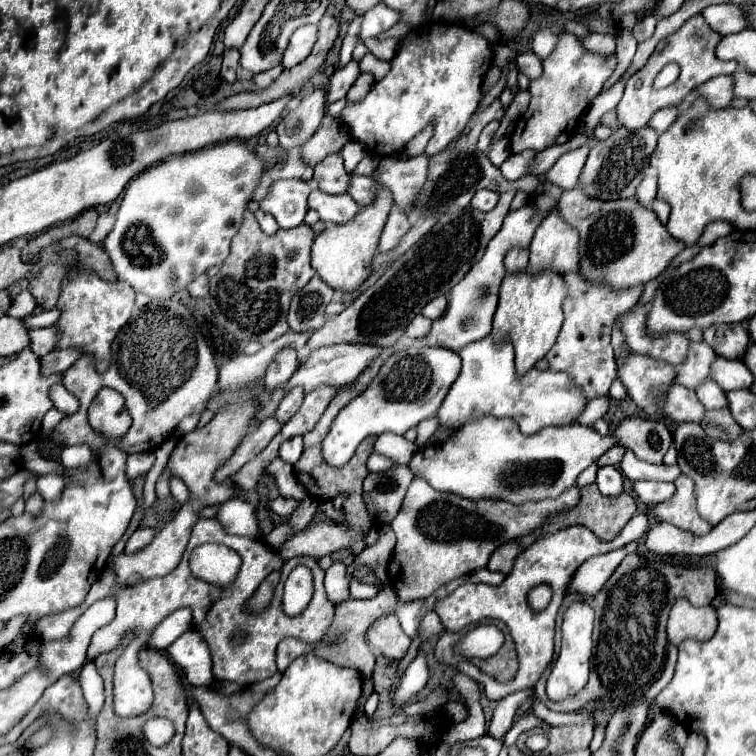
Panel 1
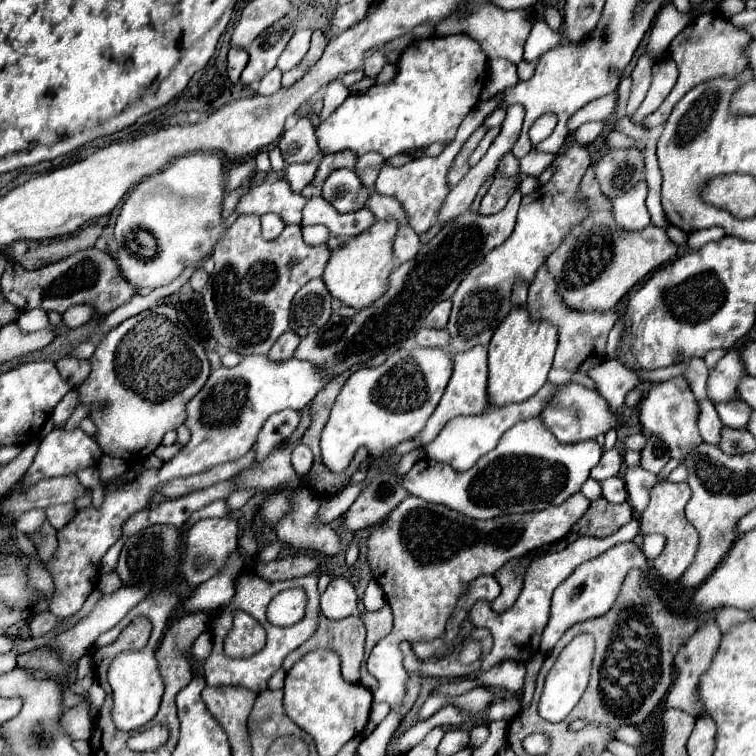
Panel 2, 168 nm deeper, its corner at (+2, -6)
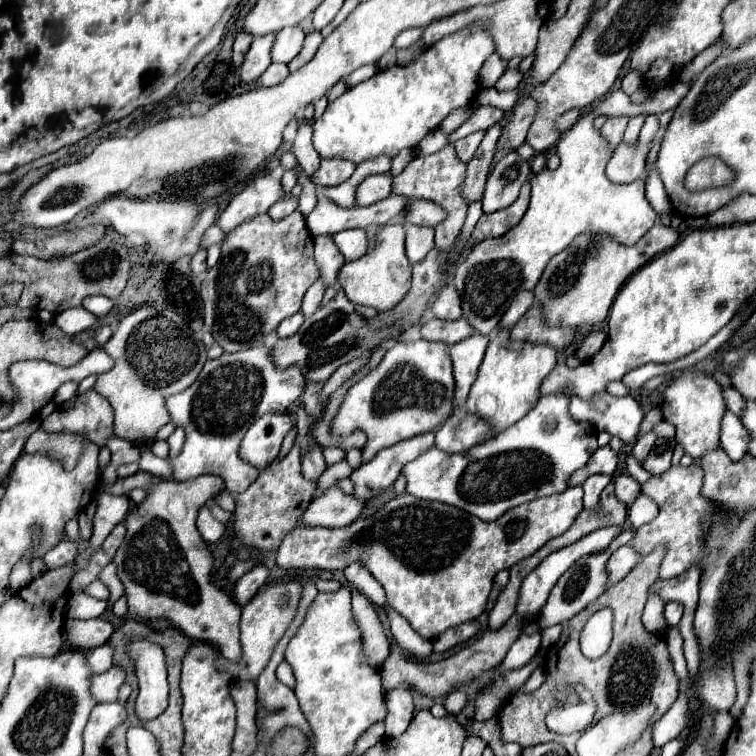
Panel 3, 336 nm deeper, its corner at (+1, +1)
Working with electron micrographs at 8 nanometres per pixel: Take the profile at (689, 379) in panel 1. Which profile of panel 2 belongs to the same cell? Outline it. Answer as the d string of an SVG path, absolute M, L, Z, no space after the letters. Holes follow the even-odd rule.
M729 350L717 364L715 370L709 372L707 390L713 402L737 400L739 398L739 380L747 376L743 368L743 360L739 358L739 350Z

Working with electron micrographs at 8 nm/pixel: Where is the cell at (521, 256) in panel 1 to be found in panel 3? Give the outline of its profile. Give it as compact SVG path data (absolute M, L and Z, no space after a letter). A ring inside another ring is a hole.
M520 291L516 297L514 297L514 301L512 301L512 305L508 307L508 311L504 313L504 317L502 317L502 321L500 321L500 327L512 327L526 311L528 311L528 307L534 303L534 293L532 291Z

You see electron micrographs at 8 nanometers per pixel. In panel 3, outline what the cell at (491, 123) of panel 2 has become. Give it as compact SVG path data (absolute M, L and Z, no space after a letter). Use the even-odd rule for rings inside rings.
M478 107L466 123L462 123L454 133L448 135L448 141L454 143L454 141L458 141L474 131L486 131L488 127L500 123L502 119L504 119L504 111L500 111L496 107Z

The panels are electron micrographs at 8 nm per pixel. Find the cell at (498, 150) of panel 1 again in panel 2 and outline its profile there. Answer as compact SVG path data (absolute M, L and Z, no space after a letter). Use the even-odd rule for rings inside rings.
M505 154L503 160L499 162L499 172L505 172L507 176L517 176L519 174L519 160L513 154Z

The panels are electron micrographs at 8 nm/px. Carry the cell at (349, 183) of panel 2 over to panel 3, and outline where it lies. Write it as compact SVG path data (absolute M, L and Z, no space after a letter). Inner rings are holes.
M370 175L370 177L366 177L356 187L356 193L354 193L356 205L372 205L372 203L388 197L390 185L392 185L390 175Z

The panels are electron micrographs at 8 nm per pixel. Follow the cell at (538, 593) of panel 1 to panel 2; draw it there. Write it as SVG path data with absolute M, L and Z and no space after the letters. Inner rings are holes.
M623 542L619 546L613 546L611 550L607 550L605 554L597 556L595 560L589 560L585 564L581 564L579 568L575 568L575 572L561 584L557 586L555 594L553 594L553 602L551 602L551 618L547 624L547 630L541 636L541 644L539 650L541 652L551 652L555 642L577 622L589 620L589 618L597 618L603 616L607 610L611 610L611 604L617 600L623 578L627 576L627 572L631 568L639 568L642 572L642 583L646 582L648 573L647 558L643 556L643 552L637 548L635 542ZM611 588L619 588L615 590L615 596L611 594Z

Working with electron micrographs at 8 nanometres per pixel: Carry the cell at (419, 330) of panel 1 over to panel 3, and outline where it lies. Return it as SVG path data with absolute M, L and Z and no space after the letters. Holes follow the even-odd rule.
M430 319L420 329L422 337L428 341L442 341L446 345L454 345L466 337L472 335L472 329L468 329L464 319L456 321L442 321L442 319Z

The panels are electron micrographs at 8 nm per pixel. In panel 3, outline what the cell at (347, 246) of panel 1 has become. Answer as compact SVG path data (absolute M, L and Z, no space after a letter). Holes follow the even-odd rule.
M402 223L384 225L376 235L376 243L368 247L368 251L360 259L346 261L342 265L336 281L352 303L374 307L376 311L392 309L392 305L396 305L400 297L404 297L410 281L410 261L404 253L404 225Z

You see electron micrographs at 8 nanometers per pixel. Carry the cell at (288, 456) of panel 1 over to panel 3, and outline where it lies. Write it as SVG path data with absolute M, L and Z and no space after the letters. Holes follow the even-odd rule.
M312 445L308 453L302 455L302 473L304 477L316 481L324 473L324 469L326 469L326 463L322 457L322 449L318 445Z

